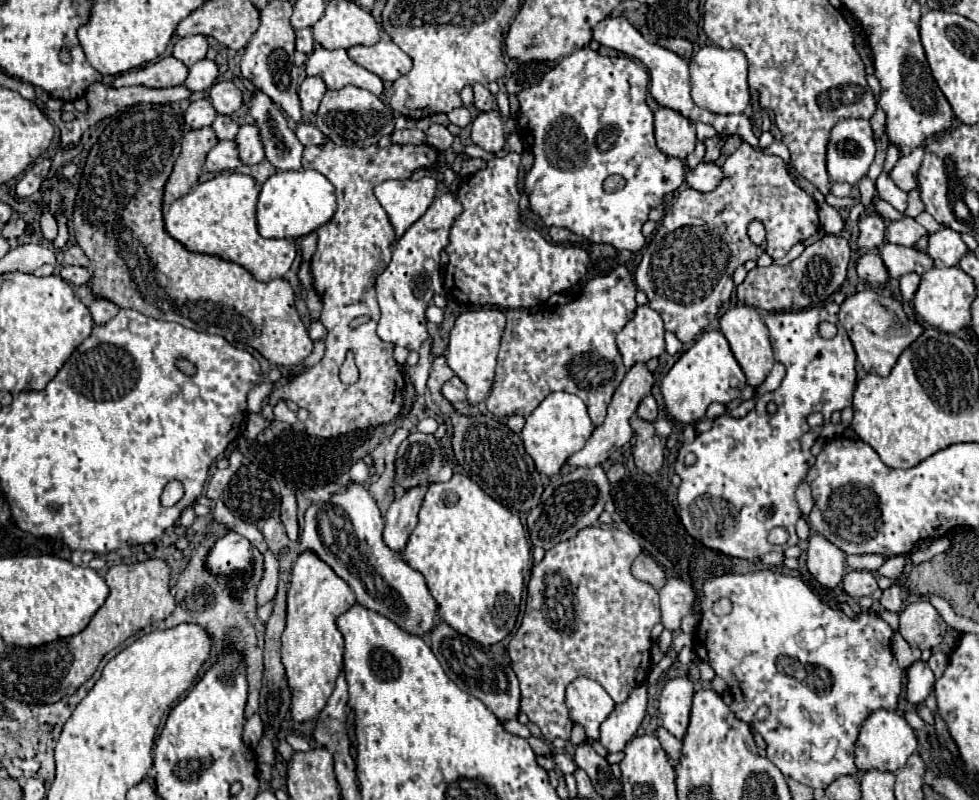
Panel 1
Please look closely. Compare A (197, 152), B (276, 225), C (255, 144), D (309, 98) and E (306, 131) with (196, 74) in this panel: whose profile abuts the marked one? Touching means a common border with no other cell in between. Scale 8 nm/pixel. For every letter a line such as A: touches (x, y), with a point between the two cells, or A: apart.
A: apart
B: apart
C: apart
D: apart
E: apart

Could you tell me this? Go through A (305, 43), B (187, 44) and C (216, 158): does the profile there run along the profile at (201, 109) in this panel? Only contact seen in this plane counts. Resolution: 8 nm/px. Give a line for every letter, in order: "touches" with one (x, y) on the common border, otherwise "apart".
A: apart
B: apart
C: apart

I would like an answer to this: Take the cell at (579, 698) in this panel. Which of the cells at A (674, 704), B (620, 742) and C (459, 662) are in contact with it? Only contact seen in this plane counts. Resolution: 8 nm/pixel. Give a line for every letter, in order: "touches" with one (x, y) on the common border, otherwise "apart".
A: apart
B: touches (603, 722)
C: apart

